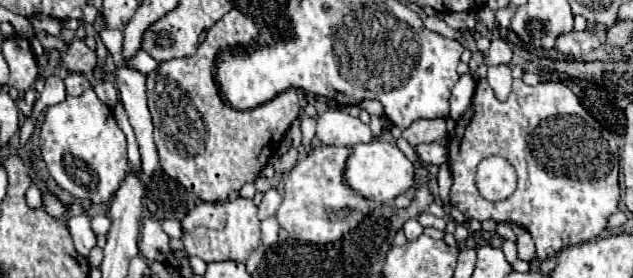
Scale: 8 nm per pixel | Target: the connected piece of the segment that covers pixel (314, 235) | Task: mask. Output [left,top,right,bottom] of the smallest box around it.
[276,146,368,244]

